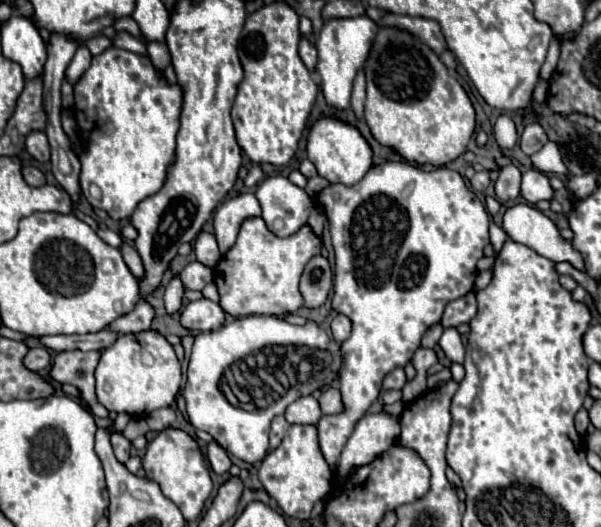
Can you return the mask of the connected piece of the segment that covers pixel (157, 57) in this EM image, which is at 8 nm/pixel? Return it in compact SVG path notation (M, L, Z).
M146 39L146 48L154 67L164 72L170 63L170 54L165 41L149 41Z

